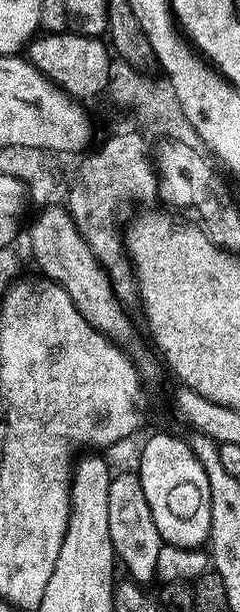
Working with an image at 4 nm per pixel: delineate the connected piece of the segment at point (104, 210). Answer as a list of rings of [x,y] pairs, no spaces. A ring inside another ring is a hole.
[[[130,130],[121,137],[109,135],[108,141],[101,148],[93,147],[83,157],[85,160],[81,162],[80,169],[76,172],[76,185],[69,190],[66,201],[74,226],[78,226],[86,246],[108,273],[112,291],[121,302],[128,302],[128,299],[136,296],[136,282],[132,261],[124,251],[122,228],[121,225],[116,225],[116,219],[131,204],[155,205],[152,203],[157,203],[160,191],[160,182],[150,159],[150,144],[148,148],[147,142],[139,134],[141,135],[139,131]]]

